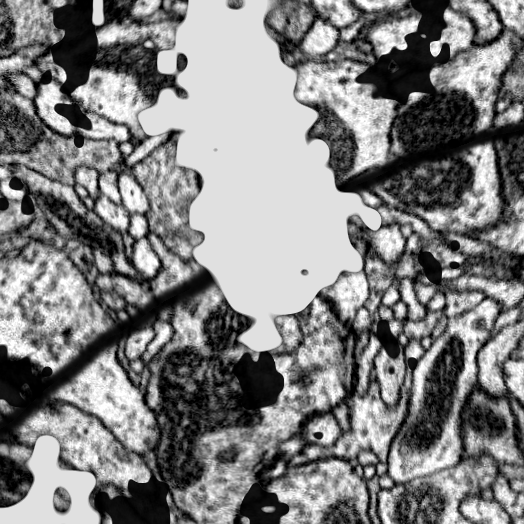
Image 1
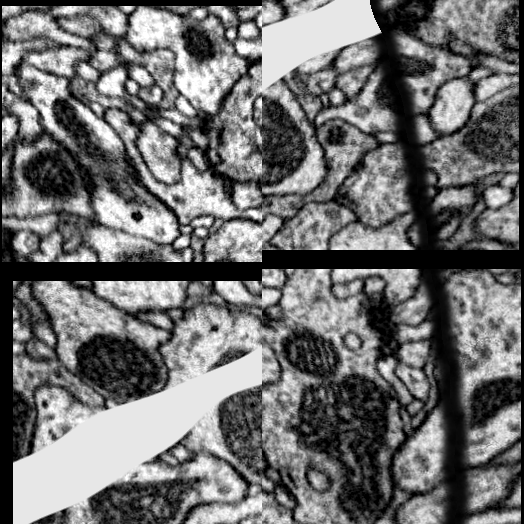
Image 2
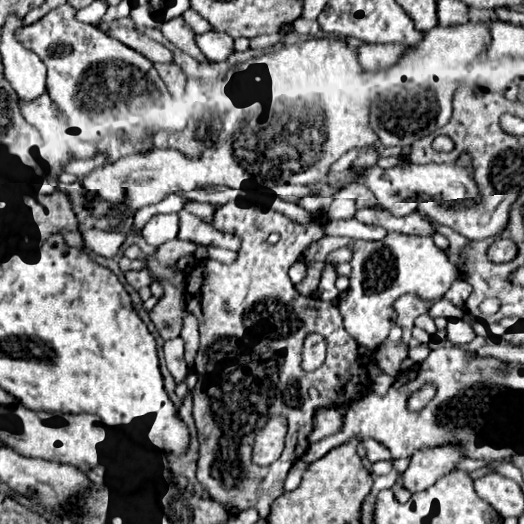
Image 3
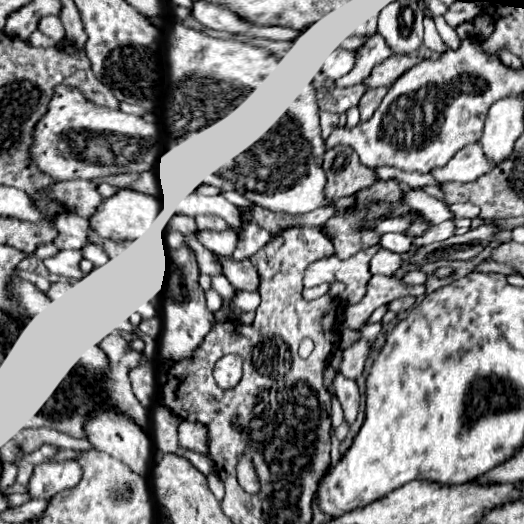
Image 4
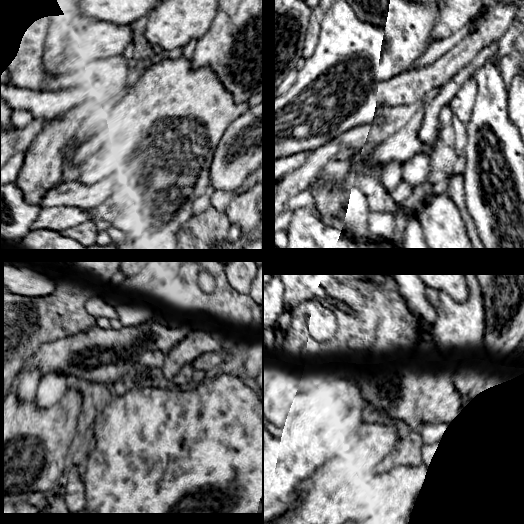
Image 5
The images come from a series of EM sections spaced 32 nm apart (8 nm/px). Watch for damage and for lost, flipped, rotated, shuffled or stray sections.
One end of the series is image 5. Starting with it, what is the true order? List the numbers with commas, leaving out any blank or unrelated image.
5, 1, 2, 4, 3

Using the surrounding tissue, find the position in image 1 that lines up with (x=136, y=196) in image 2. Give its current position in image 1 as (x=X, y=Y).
(x=419, y=431)

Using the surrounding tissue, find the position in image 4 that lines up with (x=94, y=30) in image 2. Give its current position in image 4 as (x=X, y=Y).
(x=63, y=211)

